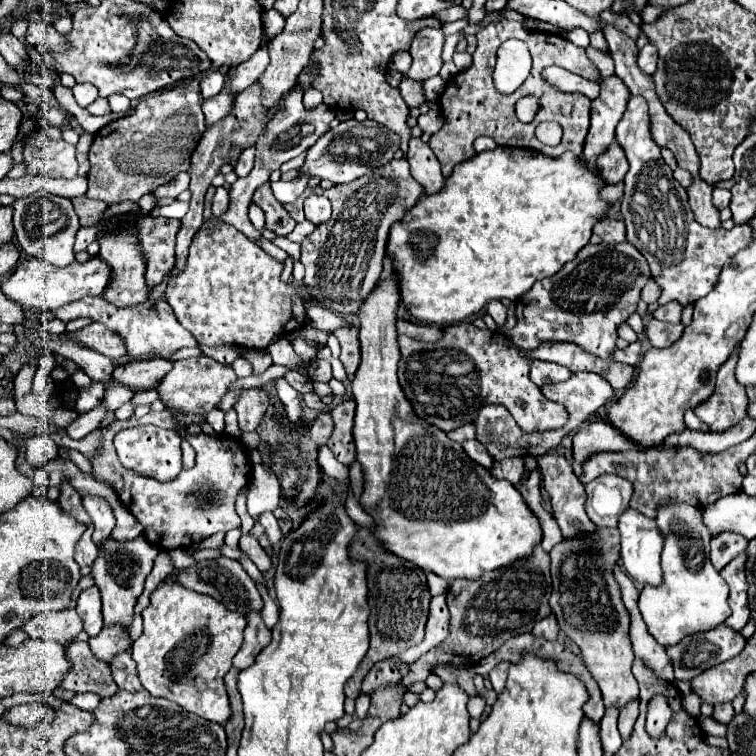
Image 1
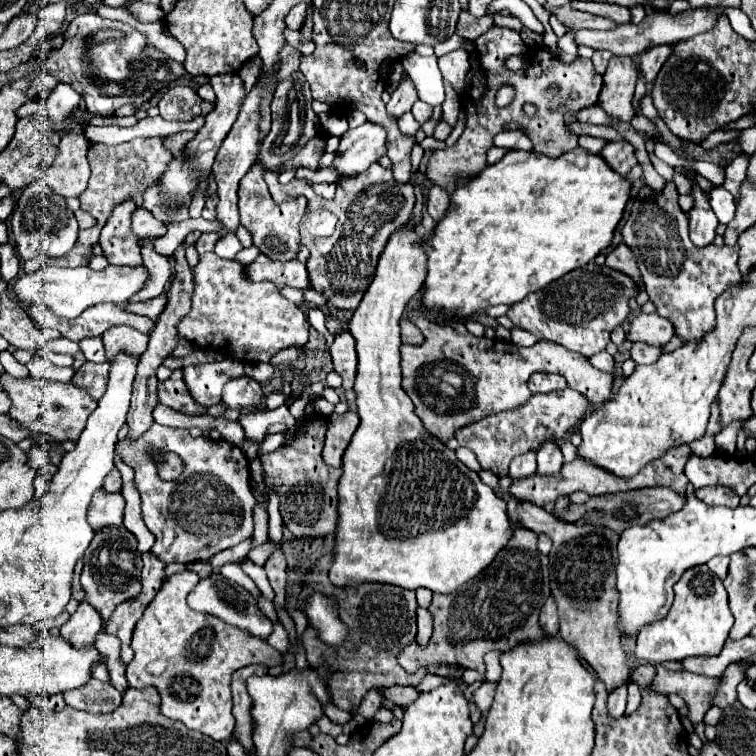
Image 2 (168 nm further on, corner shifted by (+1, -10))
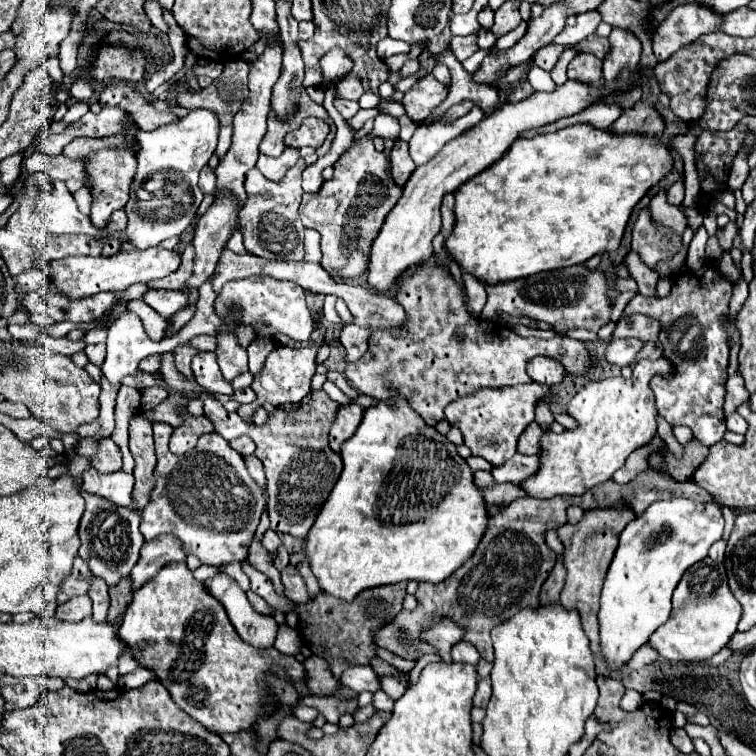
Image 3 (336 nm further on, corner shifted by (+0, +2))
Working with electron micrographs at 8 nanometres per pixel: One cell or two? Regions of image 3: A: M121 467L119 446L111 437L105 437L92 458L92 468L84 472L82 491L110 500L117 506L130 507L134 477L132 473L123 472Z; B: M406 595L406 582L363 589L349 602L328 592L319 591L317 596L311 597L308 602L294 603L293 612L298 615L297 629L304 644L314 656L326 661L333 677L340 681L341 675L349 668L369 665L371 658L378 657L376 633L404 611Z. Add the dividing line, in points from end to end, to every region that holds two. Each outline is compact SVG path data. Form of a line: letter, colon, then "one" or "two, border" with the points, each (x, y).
A: two, border (92, 468), (94, 467), (102, 472), (120, 470)
B: one

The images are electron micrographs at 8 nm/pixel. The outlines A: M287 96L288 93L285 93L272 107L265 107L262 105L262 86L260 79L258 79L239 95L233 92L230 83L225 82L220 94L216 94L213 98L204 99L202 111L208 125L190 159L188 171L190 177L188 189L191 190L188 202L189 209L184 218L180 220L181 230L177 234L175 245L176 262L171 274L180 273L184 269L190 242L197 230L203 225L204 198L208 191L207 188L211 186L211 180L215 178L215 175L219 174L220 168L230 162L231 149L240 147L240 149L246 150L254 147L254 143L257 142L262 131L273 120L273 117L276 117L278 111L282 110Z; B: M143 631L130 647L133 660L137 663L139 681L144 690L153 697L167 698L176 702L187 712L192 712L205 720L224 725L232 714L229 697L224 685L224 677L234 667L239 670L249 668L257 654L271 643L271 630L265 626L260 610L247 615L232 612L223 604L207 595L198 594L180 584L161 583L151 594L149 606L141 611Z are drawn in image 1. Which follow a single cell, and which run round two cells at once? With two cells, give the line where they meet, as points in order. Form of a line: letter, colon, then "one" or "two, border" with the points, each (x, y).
A: two, border (238, 95), (233, 100), (233, 108), (227, 117), (224, 117), (217, 123), (207, 125)
B: two, border (246, 615), (243, 639), (239, 649), (232, 658), (232, 666)

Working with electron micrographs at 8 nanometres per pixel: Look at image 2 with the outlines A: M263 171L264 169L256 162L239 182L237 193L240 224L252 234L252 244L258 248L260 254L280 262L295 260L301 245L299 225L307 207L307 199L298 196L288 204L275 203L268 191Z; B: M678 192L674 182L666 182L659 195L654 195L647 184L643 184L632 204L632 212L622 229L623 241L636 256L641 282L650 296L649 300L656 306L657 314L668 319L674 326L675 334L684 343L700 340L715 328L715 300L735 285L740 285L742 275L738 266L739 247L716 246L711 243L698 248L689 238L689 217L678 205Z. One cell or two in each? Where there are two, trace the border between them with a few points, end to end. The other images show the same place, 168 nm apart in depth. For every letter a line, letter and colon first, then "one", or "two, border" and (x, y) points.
A: one
B: one

